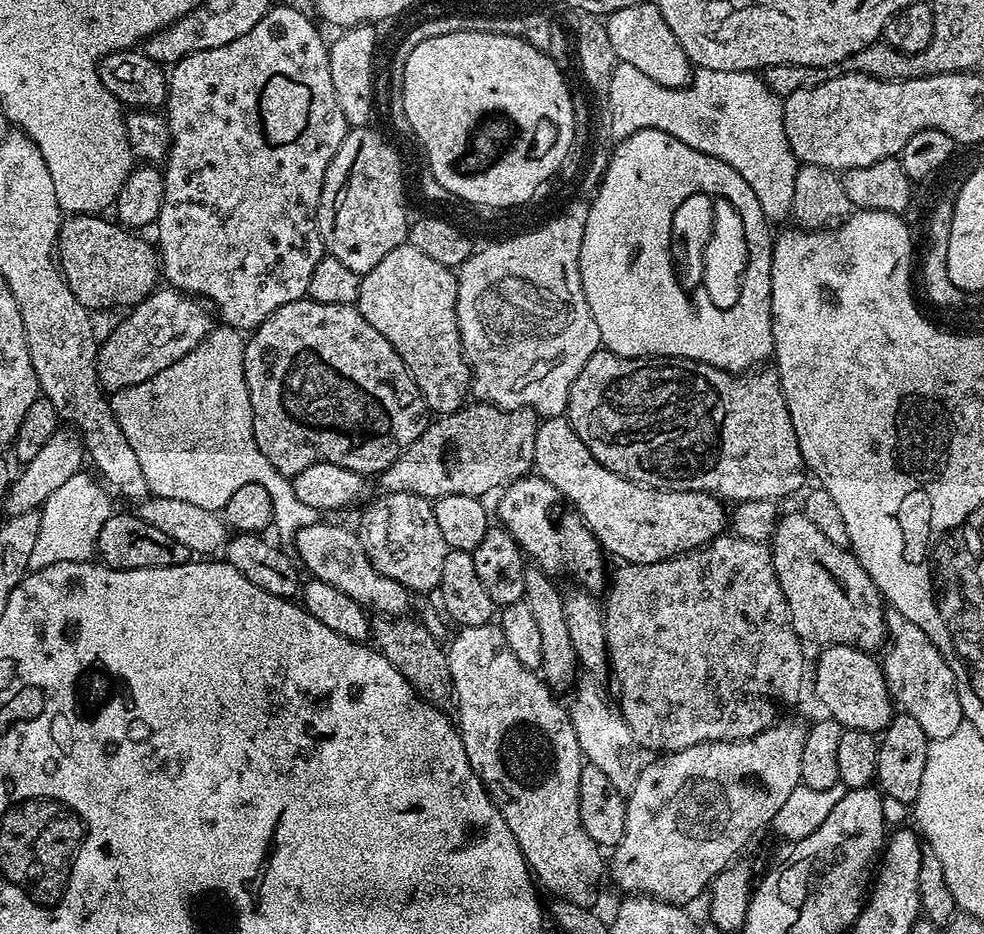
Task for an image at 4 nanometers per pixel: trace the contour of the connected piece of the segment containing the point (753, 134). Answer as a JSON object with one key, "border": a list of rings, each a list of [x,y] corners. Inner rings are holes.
{"border":[[[617,63],[614,78],[610,78],[608,100],[611,111],[609,130],[617,141],[647,128],[674,134],[674,138],[686,142],[686,146],[694,146],[694,150],[702,150],[702,154],[710,154],[726,162],[726,166],[734,166],[734,170],[746,178],[750,190],[754,190],[758,197],[758,202],[762,202],[762,214],[766,214],[768,221],[777,222],[776,220],[792,216],[798,161],[790,150],[790,142],[786,142],[784,101],[769,90],[763,75],[756,72],[696,68],[692,79],[683,88],[667,88],[646,78],[642,70],[629,64]]]}

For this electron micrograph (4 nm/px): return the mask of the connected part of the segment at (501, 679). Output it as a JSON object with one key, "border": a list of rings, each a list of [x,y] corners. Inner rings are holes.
{"border":[[[489,622],[482,626],[460,628],[457,633],[457,636],[452,640],[452,645],[450,643],[447,645],[446,651],[448,653],[448,665],[450,666],[450,678],[452,679],[454,705],[456,704],[456,712],[460,715],[458,731],[464,743],[466,758],[470,762],[476,777],[484,783],[484,788],[488,791],[488,795],[492,797],[497,810],[502,814],[502,818],[506,818],[506,826],[510,826],[510,830],[522,850],[524,861],[527,862],[533,877],[541,885],[544,883],[553,892],[553,897],[591,909],[596,903],[596,893],[602,888],[600,875],[603,872],[605,875],[606,864],[605,861],[604,864],[600,861],[601,849],[592,841],[590,834],[586,834],[586,830],[582,830],[580,825],[580,815],[578,814],[578,778],[582,774],[586,761],[584,755],[580,752],[578,738],[574,734],[574,726],[568,717],[568,709],[563,703],[560,705],[552,697],[554,695],[553,689],[533,669],[522,666],[522,662],[518,662],[518,658],[514,658],[514,654],[510,651],[510,646],[506,646],[506,634],[502,634],[499,623]]]}

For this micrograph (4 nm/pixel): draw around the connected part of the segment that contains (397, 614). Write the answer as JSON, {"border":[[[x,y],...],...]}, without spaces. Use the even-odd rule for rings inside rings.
{"border":[[[308,524],[296,532],[296,552],[295,555],[306,572],[308,567],[309,577],[330,582],[330,586],[354,598],[354,602],[358,602],[365,610],[373,613],[376,611],[376,614],[384,618],[400,618],[407,613],[404,611],[407,610],[410,599],[408,589],[394,582],[394,578],[386,578],[374,570],[370,558],[366,558],[366,550],[362,550],[359,536],[351,527],[343,528],[340,524]]]}

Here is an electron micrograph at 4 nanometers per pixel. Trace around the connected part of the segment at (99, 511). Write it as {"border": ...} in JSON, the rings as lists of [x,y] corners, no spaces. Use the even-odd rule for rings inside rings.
{"border":[[[76,480],[66,482],[50,494],[40,509],[38,537],[30,554],[29,571],[45,569],[56,562],[89,560],[97,553],[98,534],[112,515],[112,509],[106,495],[90,494],[88,487],[78,485]]]}

